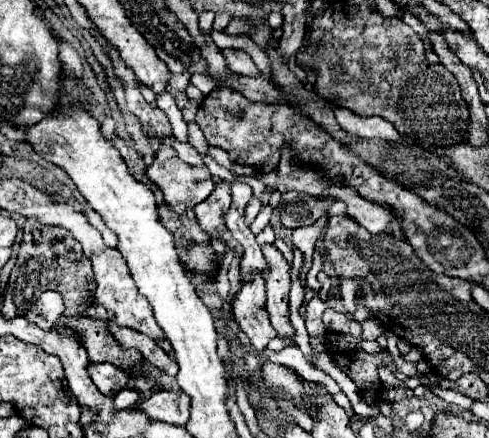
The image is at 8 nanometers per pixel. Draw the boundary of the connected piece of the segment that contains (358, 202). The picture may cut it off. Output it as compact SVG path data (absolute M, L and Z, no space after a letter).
M329 186L325 192L321 192L317 196L321 198L333 198L333 200L343 200L347 204L347 216L353 218L359 226L363 226L365 230L369 230L371 234L379 234L387 228L387 224L391 220L395 220L393 212L385 206L373 204L365 198L361 198L353 188L345 188L345 186Z

